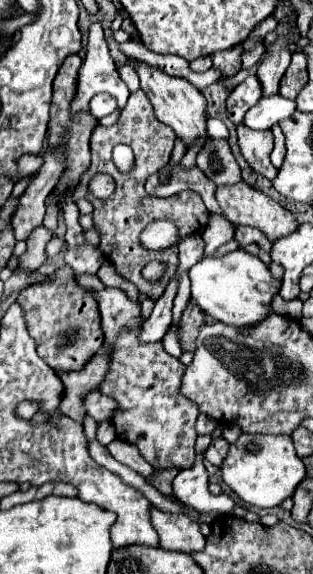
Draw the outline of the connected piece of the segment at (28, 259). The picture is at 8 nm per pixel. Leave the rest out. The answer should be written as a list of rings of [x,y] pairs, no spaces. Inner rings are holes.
[[[39,226],[37,230],[33,230],[33,234],[27,238],[27,252],[23,256],[19,256],[17,272],[37,270],[41,264],[45,264],[45,260],[47,260],[45,246],[51,240],[51,236],[53,234],[45,226]]]

